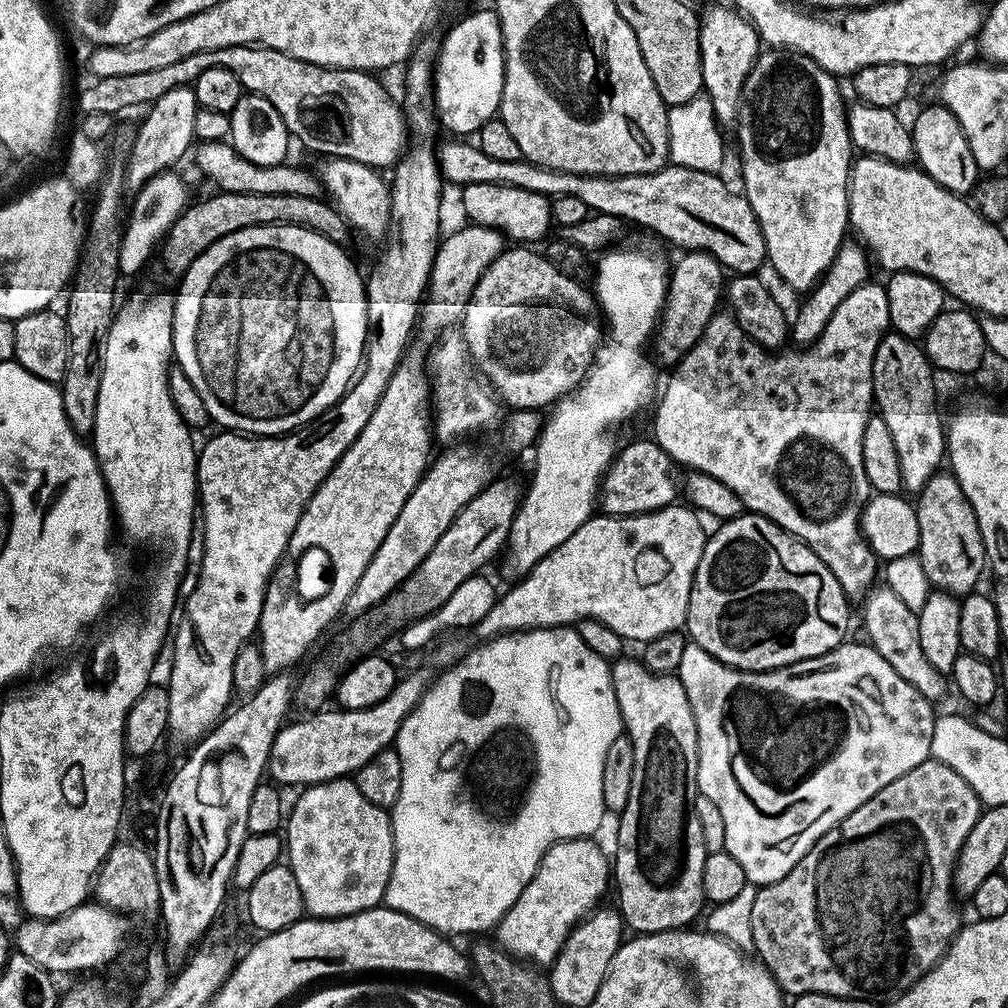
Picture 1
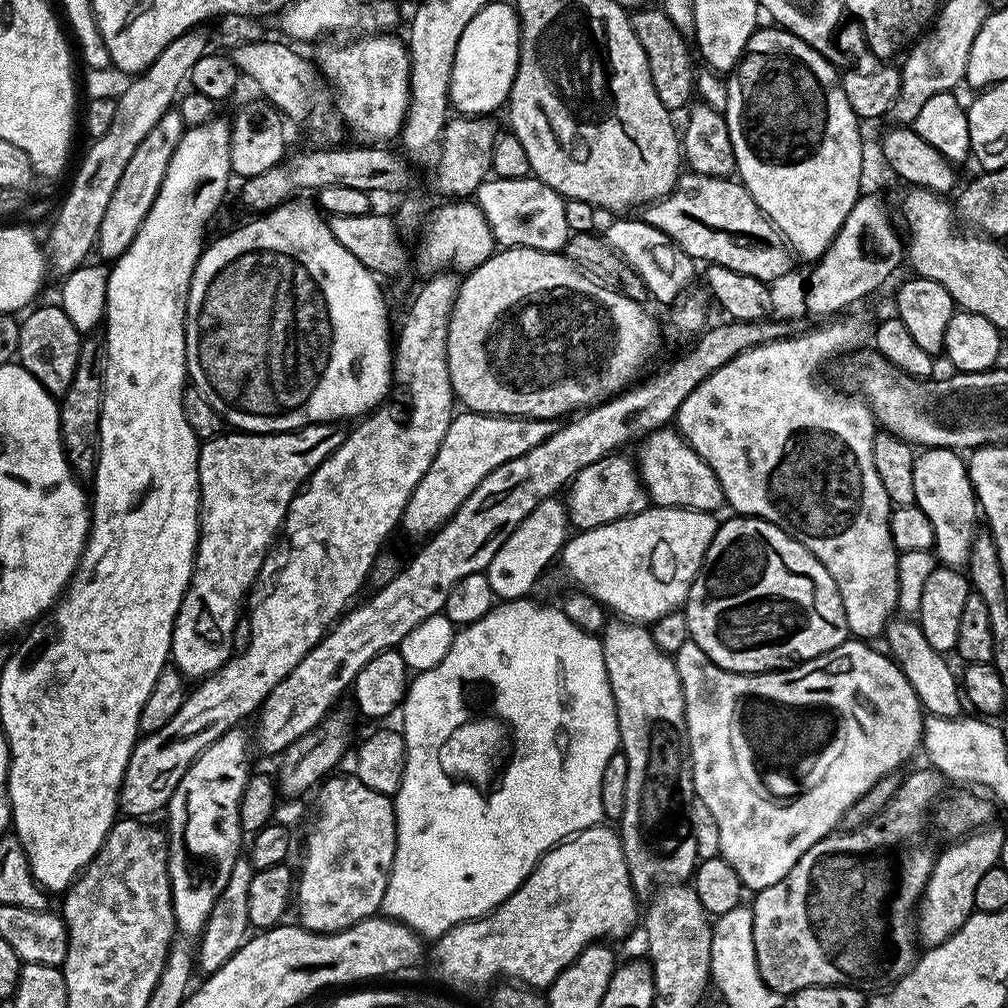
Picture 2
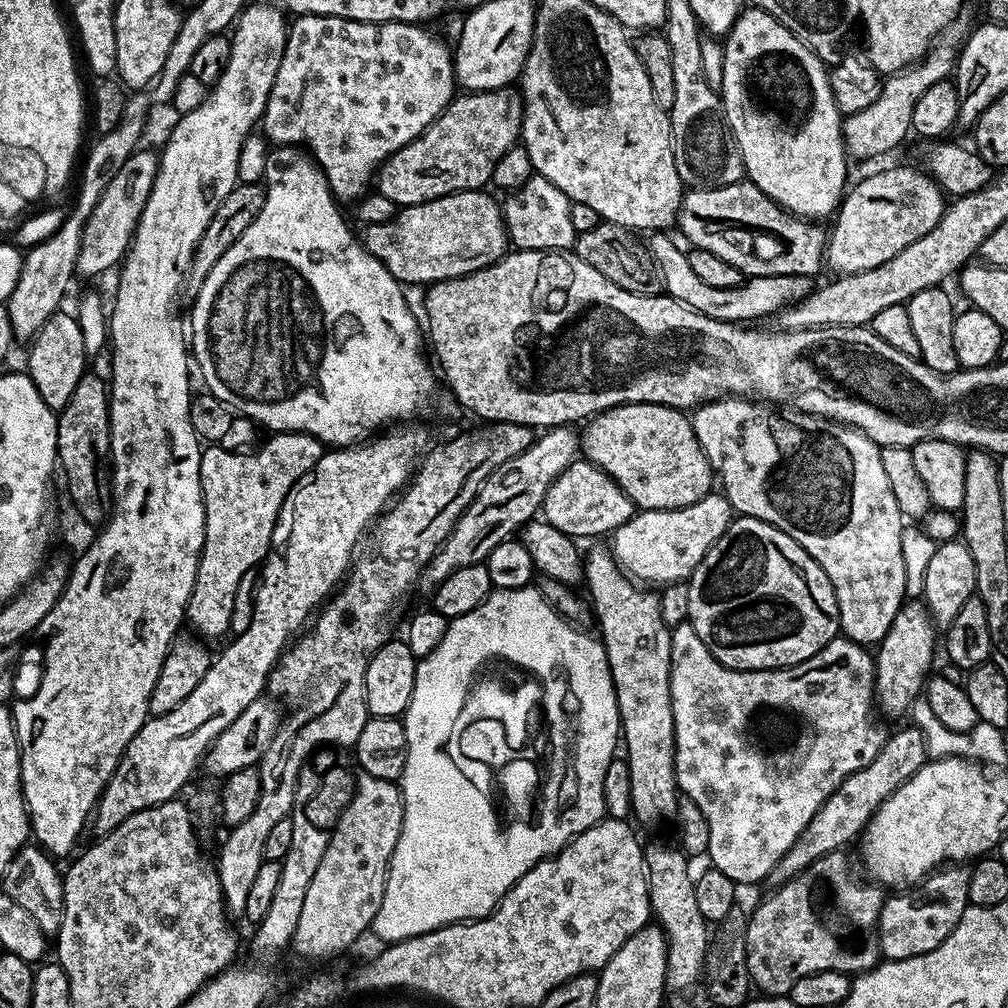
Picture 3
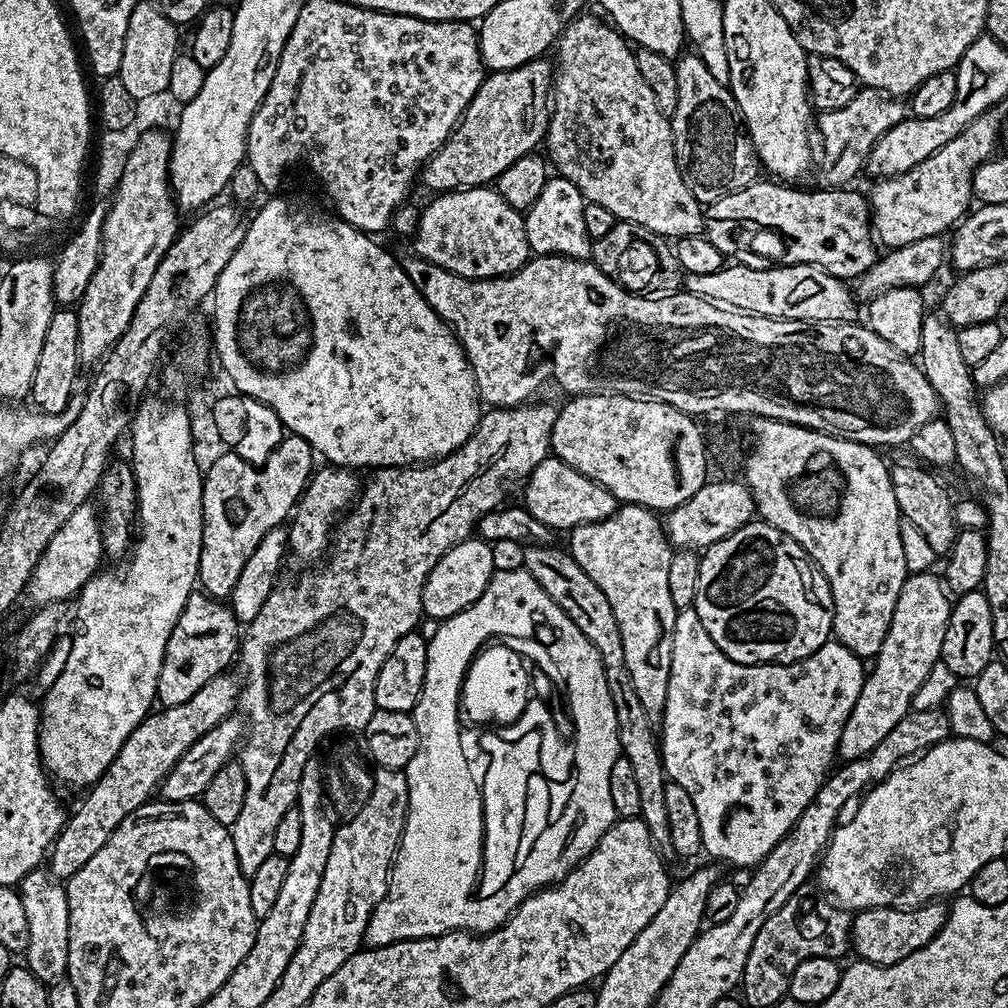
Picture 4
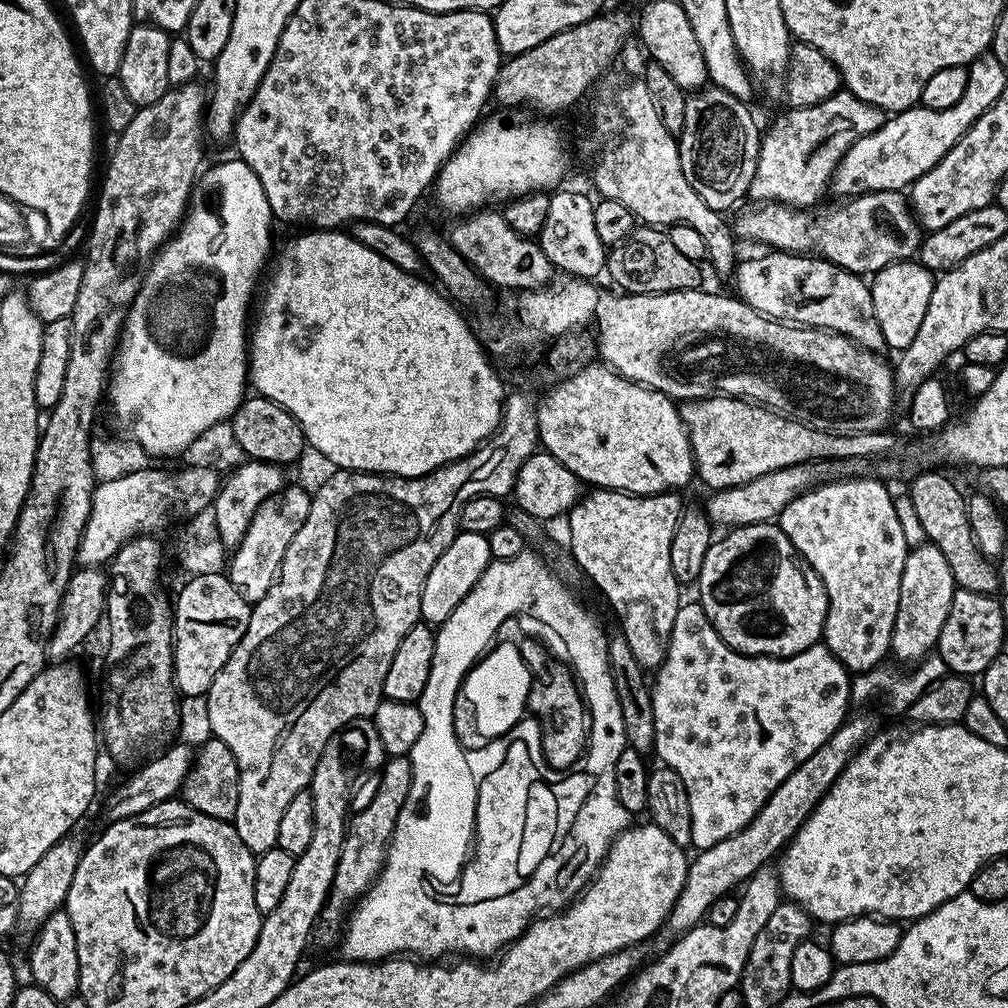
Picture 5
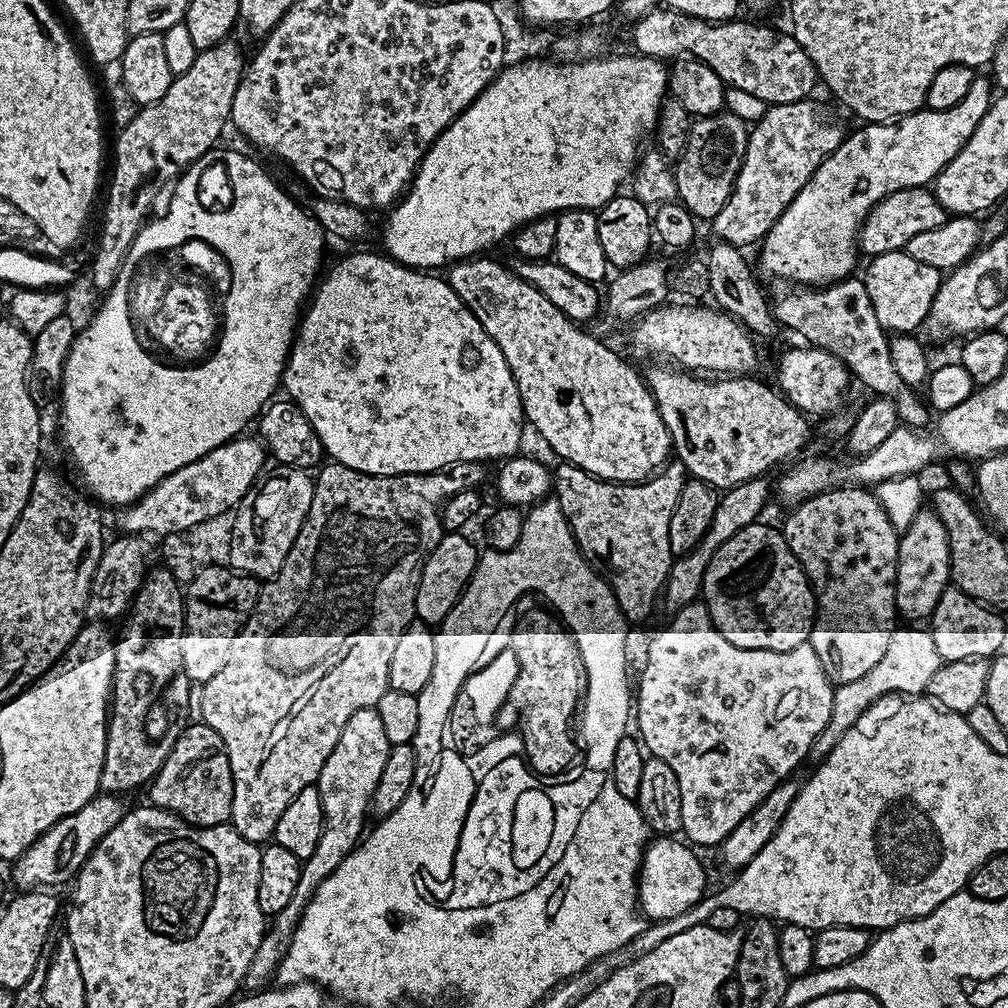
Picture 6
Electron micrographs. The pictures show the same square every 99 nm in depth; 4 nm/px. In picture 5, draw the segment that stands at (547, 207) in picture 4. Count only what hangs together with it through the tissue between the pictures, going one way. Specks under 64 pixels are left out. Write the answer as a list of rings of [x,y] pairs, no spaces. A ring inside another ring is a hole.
[[[553,191],[550,195],[550,210],[546,210],[546,222],[542,222],[542,230],[538,243],[542,254],[550,258],[553,269],[562,271],[572,278],[592,280],[603,273],[606,268],[606,246],[602,238],[598,238],[598,230],[594,227],[594,200],[584,192]]]

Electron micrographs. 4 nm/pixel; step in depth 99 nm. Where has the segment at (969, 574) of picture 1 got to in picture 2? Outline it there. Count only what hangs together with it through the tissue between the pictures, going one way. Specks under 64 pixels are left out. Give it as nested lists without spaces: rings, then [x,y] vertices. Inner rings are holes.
[[[924,448],[914,462],[914,498],[933,527],[934,555],[945,568],[963,569],[978,531],[978,501],[965,457],[955,448]]]

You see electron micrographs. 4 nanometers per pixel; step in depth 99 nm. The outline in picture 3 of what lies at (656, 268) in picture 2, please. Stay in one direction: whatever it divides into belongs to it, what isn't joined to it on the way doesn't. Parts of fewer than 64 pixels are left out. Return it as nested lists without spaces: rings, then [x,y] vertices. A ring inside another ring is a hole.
[[[656,232],[648,240],[652,257],[661,274],[663,289],[667,295],[707,317],[728,323],[754,322],[756,318],[771,317],[784,308],[799,303],[813,291],[814,284],[809,277],[796,275],[754,276],[738,287],[710,287],[691,269],[687,253],[681,251],[667,236],[667,233]]]

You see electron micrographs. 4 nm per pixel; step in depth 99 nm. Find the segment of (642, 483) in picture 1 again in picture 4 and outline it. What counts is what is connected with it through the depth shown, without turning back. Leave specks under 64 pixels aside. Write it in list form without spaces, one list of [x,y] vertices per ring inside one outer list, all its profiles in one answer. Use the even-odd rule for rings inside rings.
[[[551,454],[534,466],[523,488],[522,506],[531,516],[538,518],[538,522],[553,530],[571,530],[602,518],[610,518],[610,514],[614,514],[618,507],[618,501],[614,494],[610,494],[610,490],[586,478],[586,474],[578,474],[574,466],[566,466],[566,462]]]

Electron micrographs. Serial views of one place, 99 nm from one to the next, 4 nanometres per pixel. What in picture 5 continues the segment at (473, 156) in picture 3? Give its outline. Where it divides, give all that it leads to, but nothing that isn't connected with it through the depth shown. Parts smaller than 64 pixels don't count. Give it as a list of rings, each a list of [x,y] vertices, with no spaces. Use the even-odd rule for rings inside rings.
[[[624,12],[601,14],[546,38],[546,42],[538,42],[538,46],[522,54],[507,57],[496,76],[494,100],[508,108],[525,104],[540,112],[560,112],[605,75],[606,68],[615,62],[624,39],[631,32],[633,35],[633,17],[631,20]]]

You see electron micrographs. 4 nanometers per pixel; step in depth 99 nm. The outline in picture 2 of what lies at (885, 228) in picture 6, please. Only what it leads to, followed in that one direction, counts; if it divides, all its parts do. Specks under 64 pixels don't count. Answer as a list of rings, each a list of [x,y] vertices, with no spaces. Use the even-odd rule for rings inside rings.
[[[685,171],[669,196],[647,205],[643,212],[644,222],[668,235],[696,262],[726,266],[765,282],[793,271],[794,256],[784,237],[735,179]]]

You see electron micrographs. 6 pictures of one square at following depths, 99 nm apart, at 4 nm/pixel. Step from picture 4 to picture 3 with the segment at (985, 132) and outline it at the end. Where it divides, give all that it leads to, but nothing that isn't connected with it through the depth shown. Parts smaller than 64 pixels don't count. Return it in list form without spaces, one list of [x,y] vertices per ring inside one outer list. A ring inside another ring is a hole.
[[[919,167],[916,168],[884,168],[881,170],[881,172],[876,172],[873,174],[873,176],[868,176],[865,178],[865,180],[860,180],[857,182],[856,185],[853,183],[851,187],[845,191],[841,202],[840,207],[838,211],[835,213],[834,221],[836,220],[836,225],[833,226],[832,232],[830,228],[830,237],[827,239],[826,242],[826,264],[827,267],[832,267],[834,271],[836,271],[836,274],[843,274],[845,276],[853,276],[855,272],[865,272],[866,270],[874,270],[874,266],[882,266],[886,262],[890,262],[890,258],[894,258],[894,254],[898,254],[898,250],[906,250],[906,246],[910,246],[910,242],[918,242],[918,238],[922,238],[926,234],[930,234],[930,230],[934,230],[934,226],[938,226],[938,222],[942,218],[942,214],[944,213],[945,207],[946,207],[946,196],[945,193],[942,191],[939,184],[936,183],[935,180],[932,179],[931,176],[928,175],[927,171],[921,170]]]

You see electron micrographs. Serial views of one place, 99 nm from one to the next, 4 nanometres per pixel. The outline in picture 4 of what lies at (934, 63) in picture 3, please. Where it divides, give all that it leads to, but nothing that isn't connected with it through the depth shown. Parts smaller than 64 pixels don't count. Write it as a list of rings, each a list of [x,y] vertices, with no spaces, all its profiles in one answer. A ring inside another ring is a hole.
[[[861,87],[857,96],[838,110],[819,115],[816,128],[824,138],[824,180],[827,187],[845,187],[868,161],[874,143],[906,116],[905,103],[881,94],[876,88]],[[904,104],[904,106],[903,106]]]

